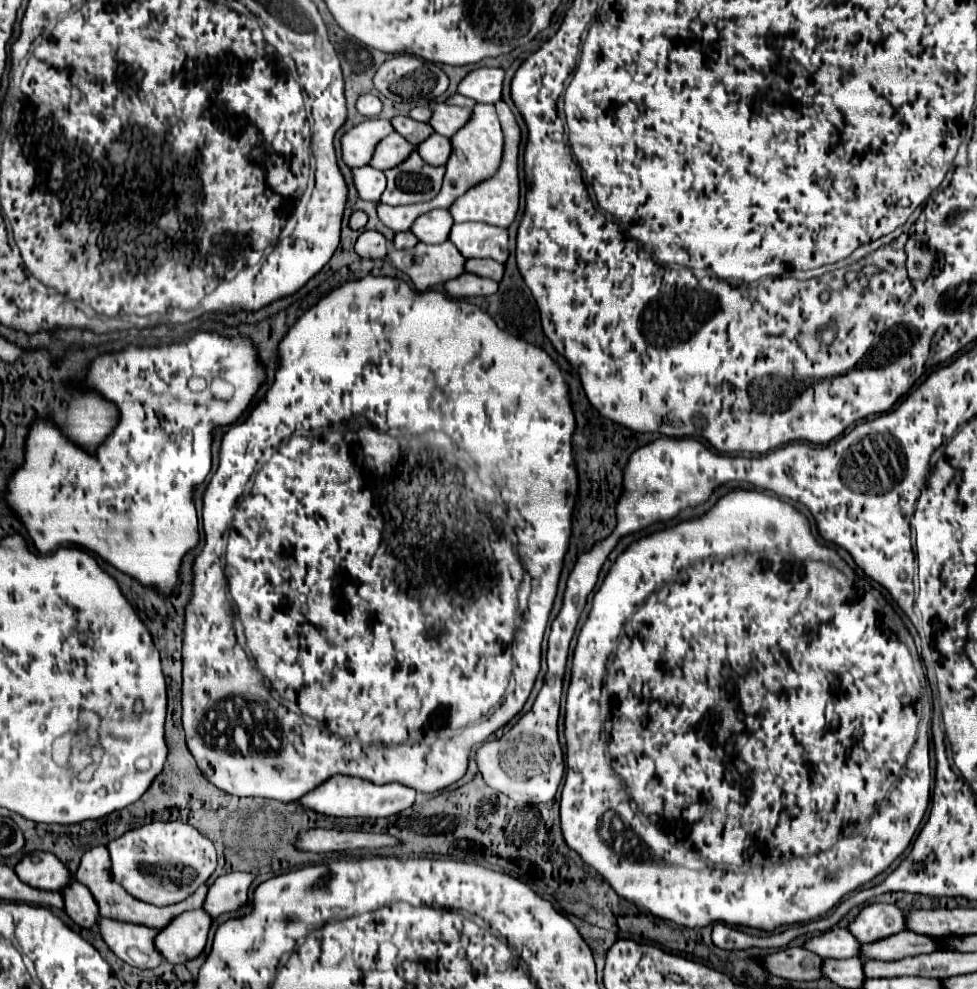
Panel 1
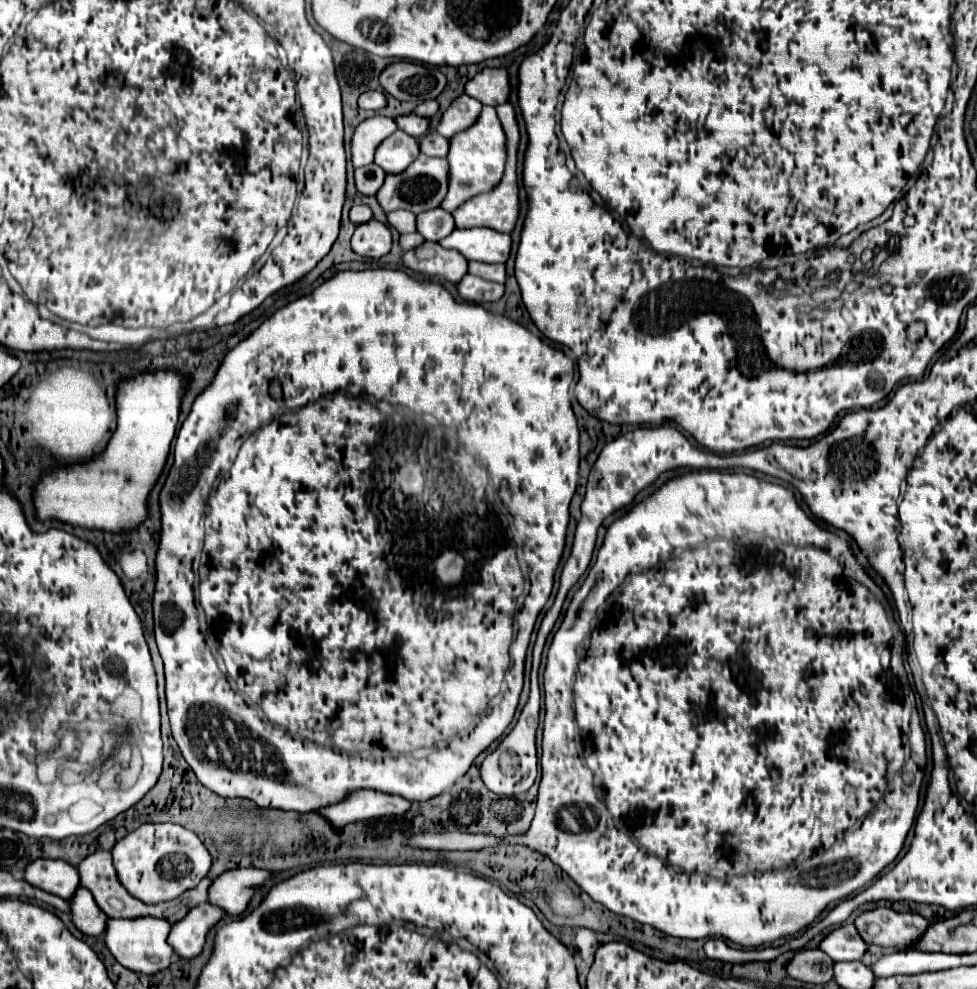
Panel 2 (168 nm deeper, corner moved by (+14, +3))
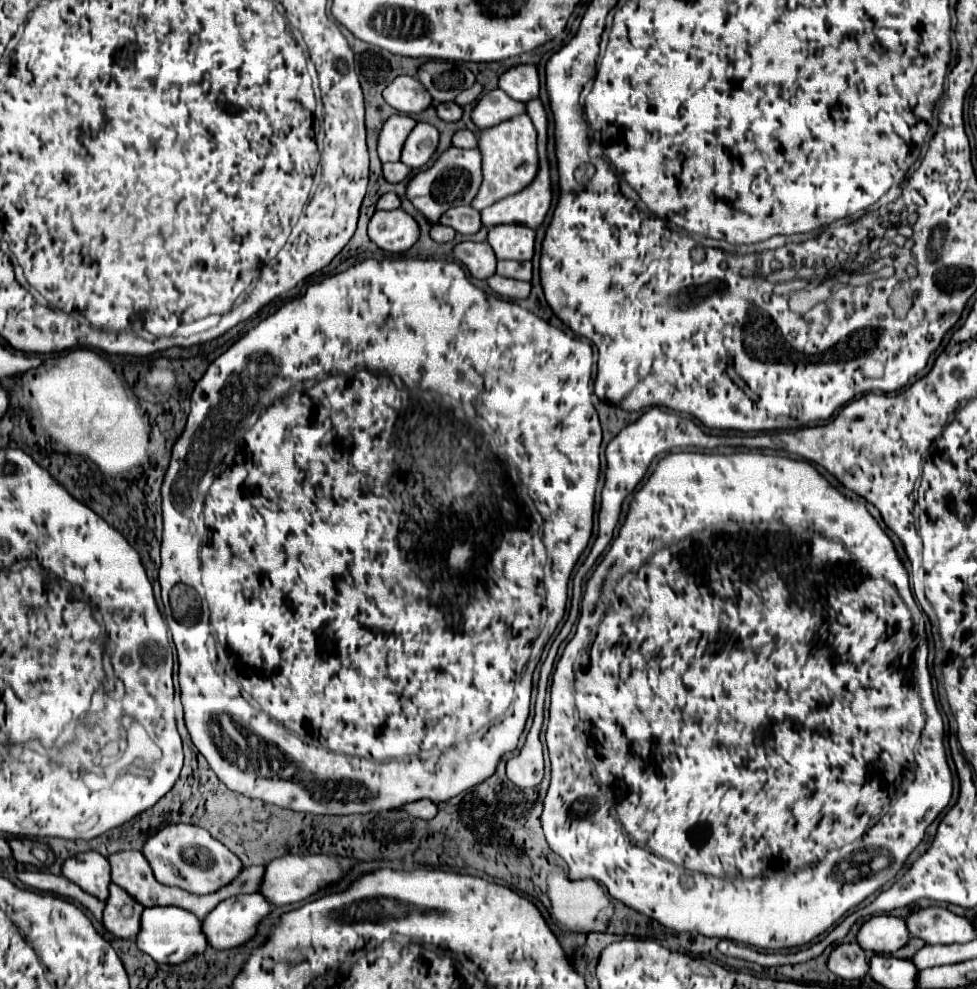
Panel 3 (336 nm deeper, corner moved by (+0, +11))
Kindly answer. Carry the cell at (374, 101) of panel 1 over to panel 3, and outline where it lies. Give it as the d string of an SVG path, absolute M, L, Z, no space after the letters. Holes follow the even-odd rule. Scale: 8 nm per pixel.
M408 75L396 77L384 89L384 99L392 109L406 113L406 115L422 113L434 103L434 99L426 91L426 87L416 77L408 77Z

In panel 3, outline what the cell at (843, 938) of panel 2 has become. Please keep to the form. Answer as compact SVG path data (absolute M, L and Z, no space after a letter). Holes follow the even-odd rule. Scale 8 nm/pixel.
M876 915L866 921L858 933L858 943L862 949L872 953L894 953L910 941L910 931L904 919L894 915Z

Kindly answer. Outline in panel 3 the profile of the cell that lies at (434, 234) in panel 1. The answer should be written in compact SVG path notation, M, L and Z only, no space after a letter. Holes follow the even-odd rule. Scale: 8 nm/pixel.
M454 207L442 215L440 223L456 229L462 235L476 235L482 227L480 211L476 211L474 207Z

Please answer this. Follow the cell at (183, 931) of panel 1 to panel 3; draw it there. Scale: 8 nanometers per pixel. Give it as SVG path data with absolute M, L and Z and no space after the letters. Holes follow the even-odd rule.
M258 893L232 897L232 899L222 901L218 905L218 909L214 909L214 913L210 913L210 917L206 917L206 921L202 921L202 929L208 937L208 943L214 949L234 949L234 947L240 947L240 945L248 943L250 939L254 939L254 935L258 933L258 925L274 909L276 909L276 905L270 903L264 895L258 895Z

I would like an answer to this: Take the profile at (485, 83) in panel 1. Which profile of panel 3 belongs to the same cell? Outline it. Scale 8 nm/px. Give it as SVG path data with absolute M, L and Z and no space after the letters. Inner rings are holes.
M518 65L508 69L500 81L500 89L518 101L530 101L540 95L540 77L534 65Z

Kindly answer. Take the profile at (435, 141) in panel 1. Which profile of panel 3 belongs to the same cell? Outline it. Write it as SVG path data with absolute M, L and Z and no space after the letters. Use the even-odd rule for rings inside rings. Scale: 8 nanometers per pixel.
M464 129L464 131L456 131L452 143L454 143L456 147L462 147L462 149L474 149L474 147L478 145L478 139L476 139L476 135L474 135L472 131Z

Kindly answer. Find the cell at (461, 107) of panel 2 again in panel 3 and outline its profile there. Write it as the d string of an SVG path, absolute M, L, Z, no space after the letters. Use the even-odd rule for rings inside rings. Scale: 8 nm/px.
M496 89L496 91L486 93L478 101L478 105L472 113L472 121L480 129L488 129L488 127L494 127L512 117L524 115L524 113L526 113L526 103L508 97L506 93L502 93L502 89Z

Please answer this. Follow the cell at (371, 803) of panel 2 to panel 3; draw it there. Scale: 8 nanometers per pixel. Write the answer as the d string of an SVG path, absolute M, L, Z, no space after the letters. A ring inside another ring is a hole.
M428 799L408 803L408 805L404 805L402 809L408 811L410 815L414 815L414 817L420 817L420 819L426 819L426 821L428 821L428 819L434 819L436 813L438 813L438 807L436 807L432 801L428 801Z

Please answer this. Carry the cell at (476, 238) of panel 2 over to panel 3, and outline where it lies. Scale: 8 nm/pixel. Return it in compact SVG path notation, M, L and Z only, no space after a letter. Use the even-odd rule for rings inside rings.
M496 225L488 233L488 243L498 259L530 261L534 257L536 231L526 225Z

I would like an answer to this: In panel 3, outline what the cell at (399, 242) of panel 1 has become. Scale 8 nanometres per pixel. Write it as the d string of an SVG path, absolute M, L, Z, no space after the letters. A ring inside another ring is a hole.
M432 225L432 229L430 229L430 237L438 243L448 243L454 239L454 235L456 235L456 231L446 225Z

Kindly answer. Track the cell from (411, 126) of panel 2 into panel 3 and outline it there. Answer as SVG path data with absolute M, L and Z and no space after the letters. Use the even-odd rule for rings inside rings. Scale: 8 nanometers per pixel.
M440 103L436 107L436 111L438 111L440 119L444 119L444 121L460 121L460 117L462 117L462 107L456 103Z

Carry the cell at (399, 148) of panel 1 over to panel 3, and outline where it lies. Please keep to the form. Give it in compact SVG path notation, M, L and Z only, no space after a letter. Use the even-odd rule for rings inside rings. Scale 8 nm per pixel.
M418 123L410 137L406 139L406 145L404 145L404 151L402 151L402 163L410 165L412 169L418 169L418 167L424 167L434 151L438 149L438 141L440 141L440 133L434 125L430 123Z

